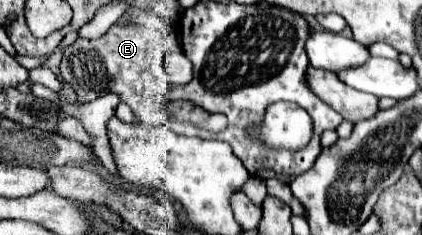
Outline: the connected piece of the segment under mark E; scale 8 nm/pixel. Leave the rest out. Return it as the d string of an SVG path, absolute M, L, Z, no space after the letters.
M112 25L100 39L82 39L64 51L64 61L60 63L62 77L78 95L80 103L94 101L106 93L116 93L126 105L132 107L138 121L142 123L164 123L164 103L170 91L168 75L164 71L164 45L152 39L146 27Z

